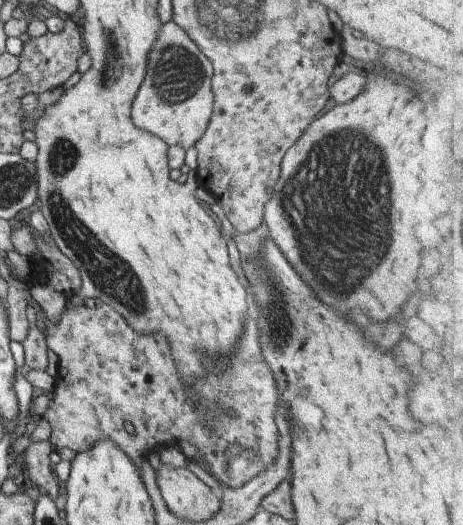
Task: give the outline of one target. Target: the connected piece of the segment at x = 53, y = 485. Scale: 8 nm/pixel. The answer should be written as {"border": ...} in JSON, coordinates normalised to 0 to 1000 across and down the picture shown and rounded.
{"border":[[[71,840],[52,857],[52,888],[63,905],[63,914],[76,928],[91,935],[110,954],[125,947],[121,910],[112,901],[112,886],[104,874],[114,859],[104,840]]]}

